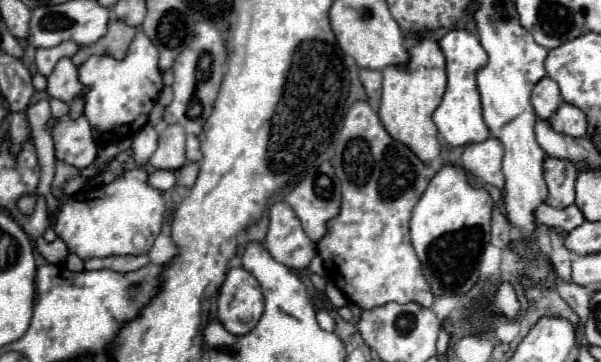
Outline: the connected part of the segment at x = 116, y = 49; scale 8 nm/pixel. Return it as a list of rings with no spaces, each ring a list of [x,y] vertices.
[[[111,19],[109,21],[109,31],[97,43],[79,47],[79,53],[75,53],[75,57],[71,57],[71,61],[75,65],[81,65],[91,55],[113,55],[117,59],[123,59],[131,39],[135,37],[135,33],[137,33],[135,27],[123,25],[123,21]]]

